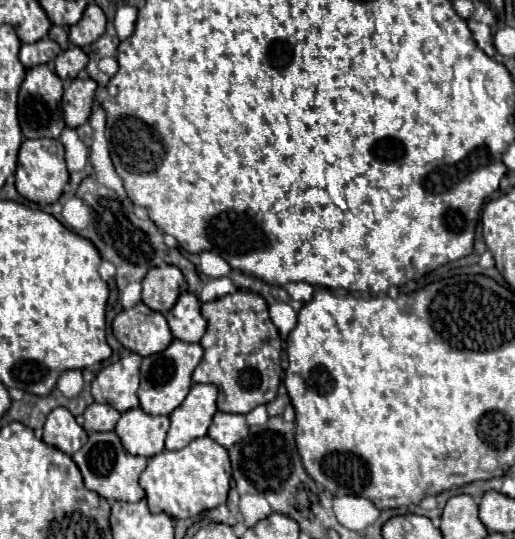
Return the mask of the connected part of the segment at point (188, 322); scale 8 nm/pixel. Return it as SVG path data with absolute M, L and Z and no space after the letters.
M192 292L180 294L176 306L166 312L166 320L174 338L184 342L200 342L206 332L206 320L200 314L200 300Z

